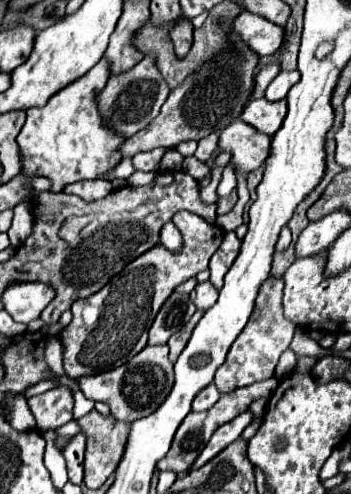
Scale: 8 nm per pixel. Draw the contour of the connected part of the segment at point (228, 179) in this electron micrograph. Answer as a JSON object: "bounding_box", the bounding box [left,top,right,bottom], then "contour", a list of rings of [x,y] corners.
{"bounding_box":[217,166,235,198],"contour":[[[227,166],[225,170],[223,170],[223,178],[221,178],[221,184],[217,186],[217,196],[219,198],[223,198],[223,196],[229,196],[233,190],[235,190],[235,172]]]}

